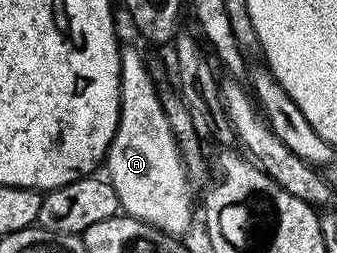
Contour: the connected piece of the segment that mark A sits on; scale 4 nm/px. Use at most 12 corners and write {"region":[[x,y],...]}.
{"region":[[136,46],[106,177],[129,218],[192,226],[190,175]]}

